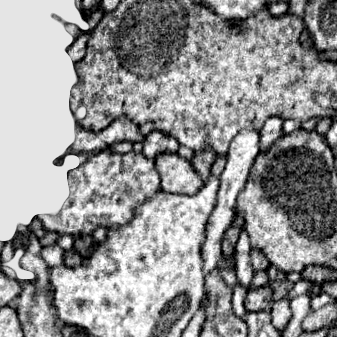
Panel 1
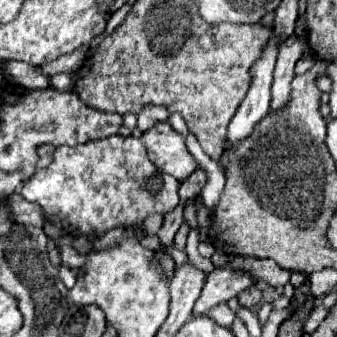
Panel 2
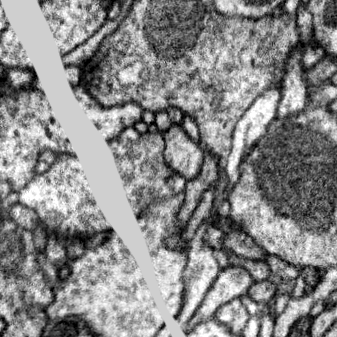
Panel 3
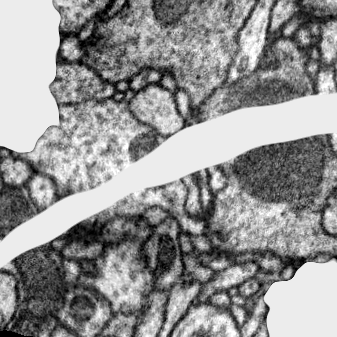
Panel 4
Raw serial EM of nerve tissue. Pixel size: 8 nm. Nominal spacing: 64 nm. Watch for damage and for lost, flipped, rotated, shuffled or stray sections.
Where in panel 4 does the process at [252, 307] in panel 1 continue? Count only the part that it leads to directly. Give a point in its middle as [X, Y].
[251, 287]

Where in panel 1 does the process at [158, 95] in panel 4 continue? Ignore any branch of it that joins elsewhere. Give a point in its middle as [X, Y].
[177, 176]

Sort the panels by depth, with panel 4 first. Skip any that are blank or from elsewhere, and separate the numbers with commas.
4, 2, 3, 1

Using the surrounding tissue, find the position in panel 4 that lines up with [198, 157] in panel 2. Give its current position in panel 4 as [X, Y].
[190, 119]

